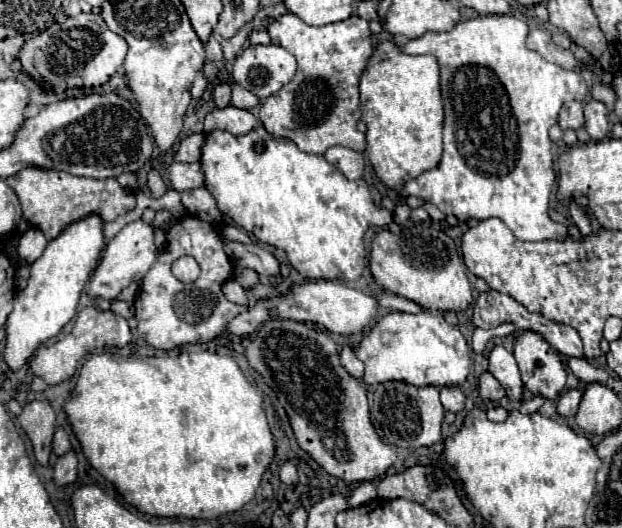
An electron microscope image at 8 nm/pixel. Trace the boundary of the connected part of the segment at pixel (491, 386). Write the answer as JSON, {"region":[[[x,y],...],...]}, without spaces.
{"region":[[[484,371],[480,377],[478,377],[478,391],[480,391],[480,397],[482,399],[488,399],[488,401],[500,401],[506,391],[504,387],[496,381],[496,377],[488,371]]]}

